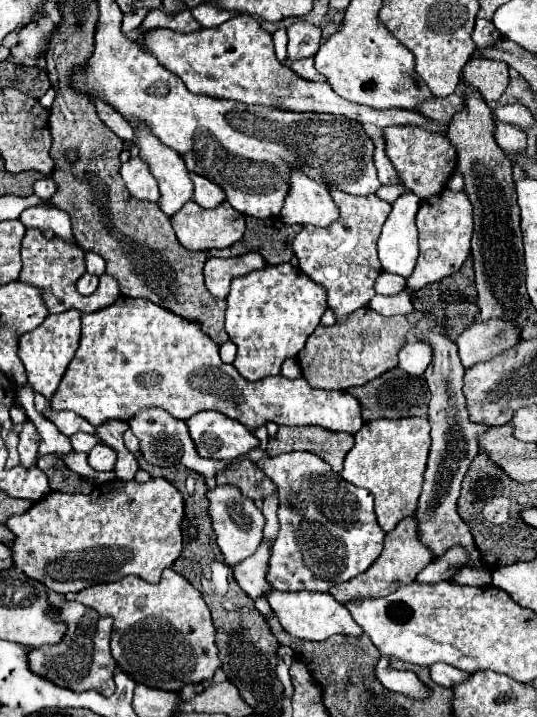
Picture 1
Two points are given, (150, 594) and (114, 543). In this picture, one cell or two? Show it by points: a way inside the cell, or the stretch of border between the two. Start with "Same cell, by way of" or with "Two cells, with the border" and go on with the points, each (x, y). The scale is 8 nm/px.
Two cells, with the border (81, 591), (93, 585), (120, 581), (129, 575), (137, 575), (137, 577), (149, 583), (157, 584), (161, 580), (163, 571), (166, 568), (172, 568)

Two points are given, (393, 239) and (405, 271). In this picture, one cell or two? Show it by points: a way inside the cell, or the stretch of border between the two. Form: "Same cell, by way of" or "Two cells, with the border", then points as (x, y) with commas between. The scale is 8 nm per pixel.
Same cell, by way of (407, 252)

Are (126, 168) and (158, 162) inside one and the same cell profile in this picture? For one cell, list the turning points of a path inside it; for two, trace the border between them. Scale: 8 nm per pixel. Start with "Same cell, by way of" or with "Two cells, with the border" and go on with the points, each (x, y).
Two cells, with the border (139, 156), (148, 165), (150, 174), (153, 175), (153, 177), (157, 179), (157, 183), (159, 183), (161, 198), (158, 202)

